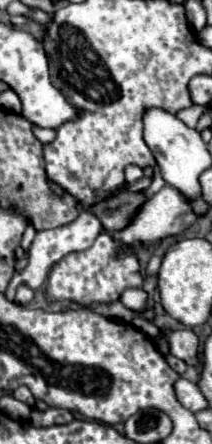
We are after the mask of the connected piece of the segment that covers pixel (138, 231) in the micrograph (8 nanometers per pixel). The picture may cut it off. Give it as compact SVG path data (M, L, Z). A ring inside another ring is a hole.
M165 185L159 193L155 193L137 213L137 217L131 221L131 225L123 231L111 233L111 237L115 237L119 243L123 243L125 247L145 247L155 239L167 237L167 235L179 235L183 233L191 223L195 223L195 213L189 209L189 203L181 197L181 193L177 193L177 189Z

